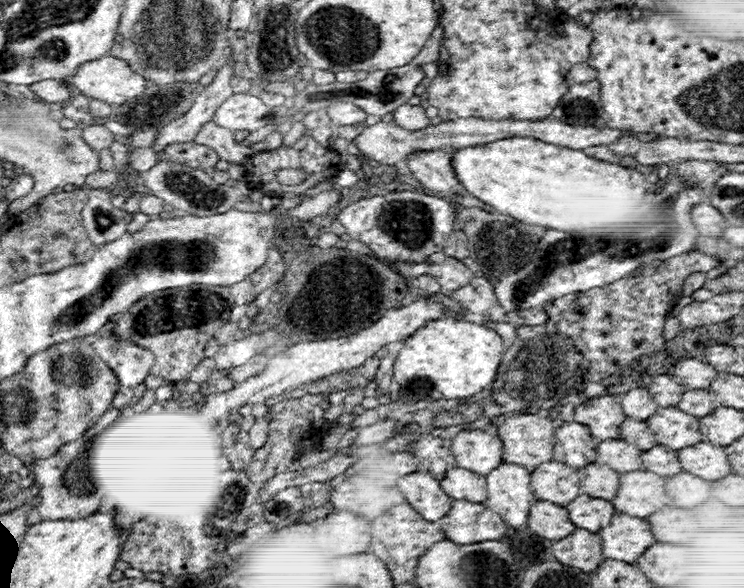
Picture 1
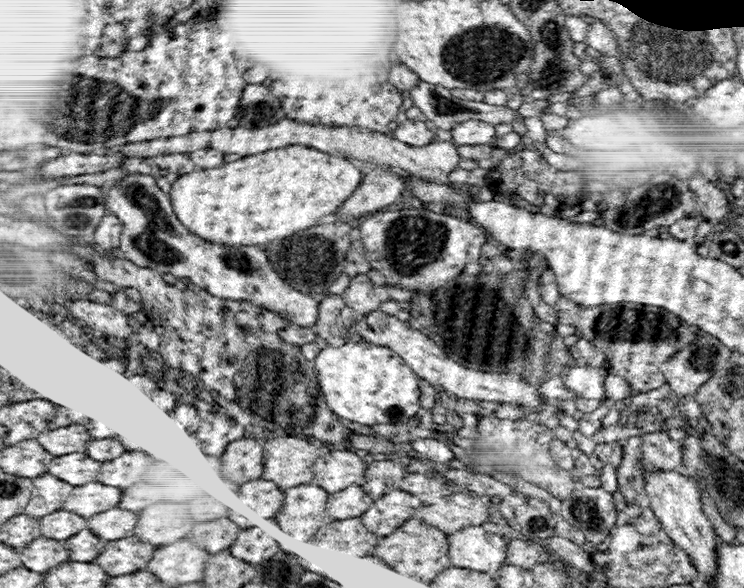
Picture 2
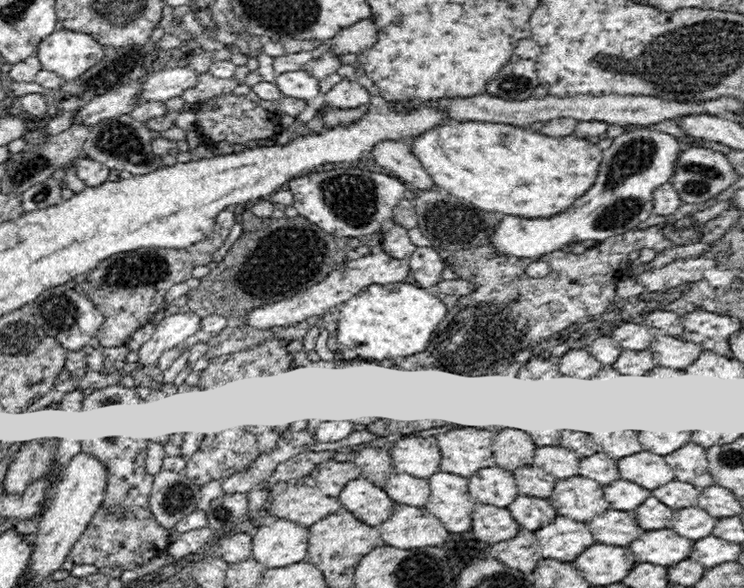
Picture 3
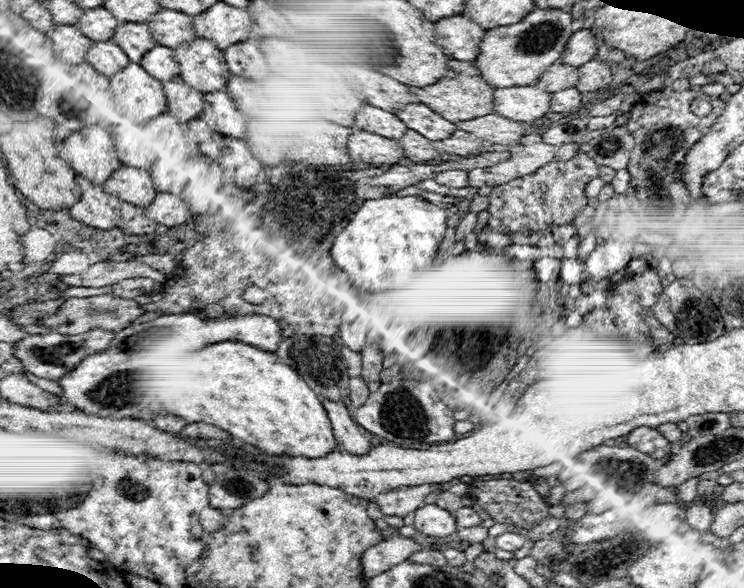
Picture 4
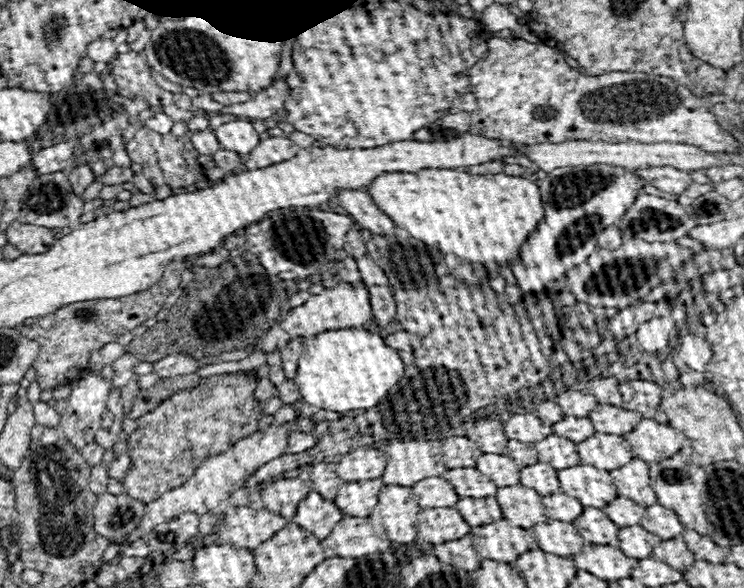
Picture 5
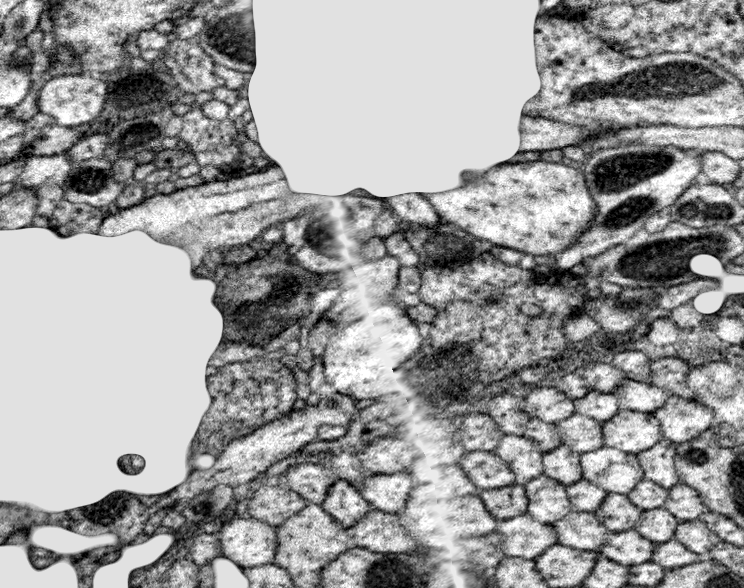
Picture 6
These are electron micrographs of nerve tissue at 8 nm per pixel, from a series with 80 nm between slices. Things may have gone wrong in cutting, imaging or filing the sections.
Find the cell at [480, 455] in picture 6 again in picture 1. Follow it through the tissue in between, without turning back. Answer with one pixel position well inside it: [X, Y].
[598, 480]

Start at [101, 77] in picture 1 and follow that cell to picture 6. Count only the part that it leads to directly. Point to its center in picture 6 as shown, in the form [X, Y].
[71, 100]

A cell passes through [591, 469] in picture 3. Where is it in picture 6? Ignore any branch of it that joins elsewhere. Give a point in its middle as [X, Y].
[562, 463]

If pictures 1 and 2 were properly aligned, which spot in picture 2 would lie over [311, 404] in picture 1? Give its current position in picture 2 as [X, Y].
[505, 431]

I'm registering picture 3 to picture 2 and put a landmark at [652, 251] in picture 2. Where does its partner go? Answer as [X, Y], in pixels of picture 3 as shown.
[121, 194]

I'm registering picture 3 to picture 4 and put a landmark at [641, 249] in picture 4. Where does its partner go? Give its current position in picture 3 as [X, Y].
[123, 363]

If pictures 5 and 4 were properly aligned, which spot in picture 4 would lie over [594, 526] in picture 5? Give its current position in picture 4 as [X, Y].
[136, 42]

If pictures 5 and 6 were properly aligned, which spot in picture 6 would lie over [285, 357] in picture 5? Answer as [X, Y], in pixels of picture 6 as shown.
[311, 351]

